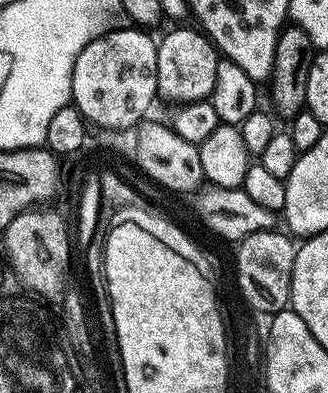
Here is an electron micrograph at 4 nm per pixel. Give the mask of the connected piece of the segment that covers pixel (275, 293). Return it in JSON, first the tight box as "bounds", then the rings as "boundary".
{"bounds":[234,229,297,316],"boundary":[[[278,229],[258,230],[234,247],[235,274],[239,277],[239,290],[243,293],[244,300],[253,309],[260,310],[264,316],[288,309],[291,300],[293,260],[297,246],[290,242],[292,239],[286,233],[279,233]]]}

